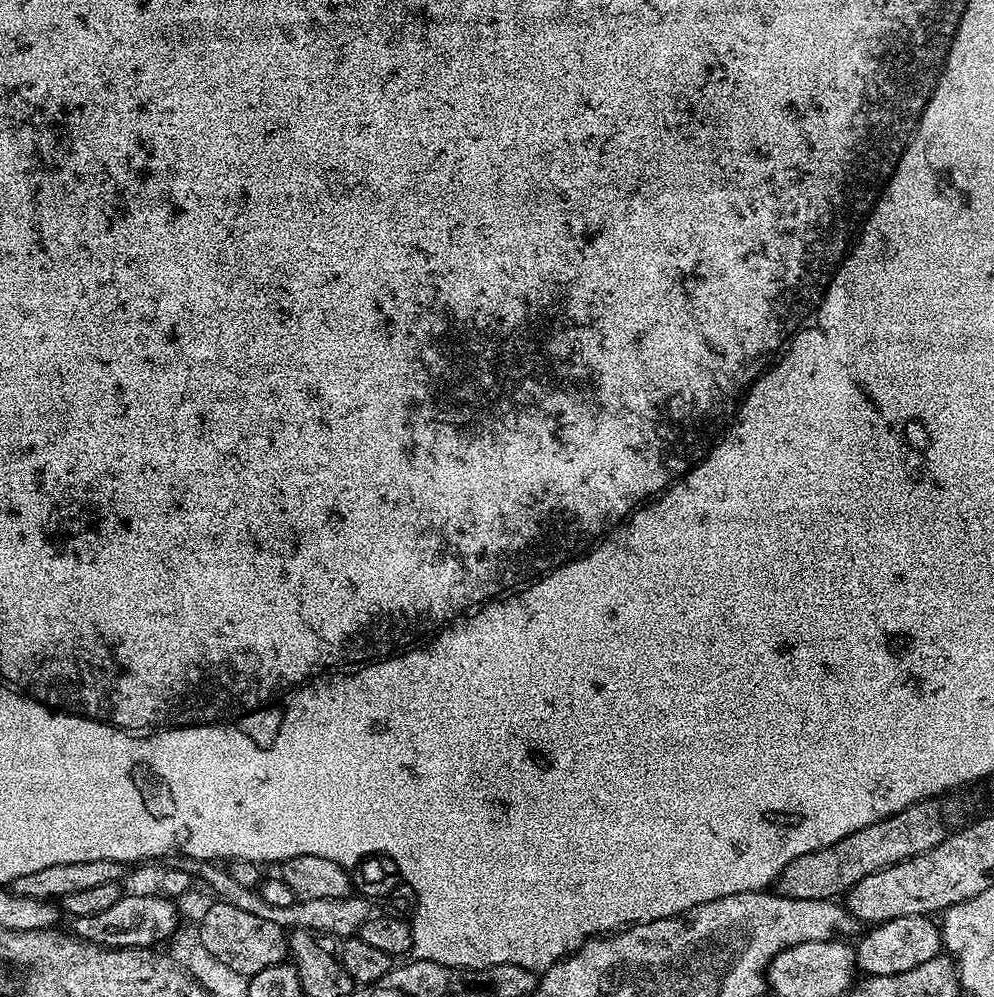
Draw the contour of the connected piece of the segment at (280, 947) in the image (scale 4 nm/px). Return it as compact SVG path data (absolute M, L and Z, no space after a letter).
M217 902L214 906L210 906L206 916L198 923L198 927L206 950L218 961L224 962L231 971L238 971L249 978L270 966L285 963L289 955L285 929L270 922L269 919L258 918L257 915L238 910L235 906Z

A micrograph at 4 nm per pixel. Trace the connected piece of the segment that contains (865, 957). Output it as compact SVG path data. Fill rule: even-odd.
M907 916L885 920L867 929L868 933L855 945L856 967L865 977L902 974L930 962L930 958L941 955L939 923L932 916Z

